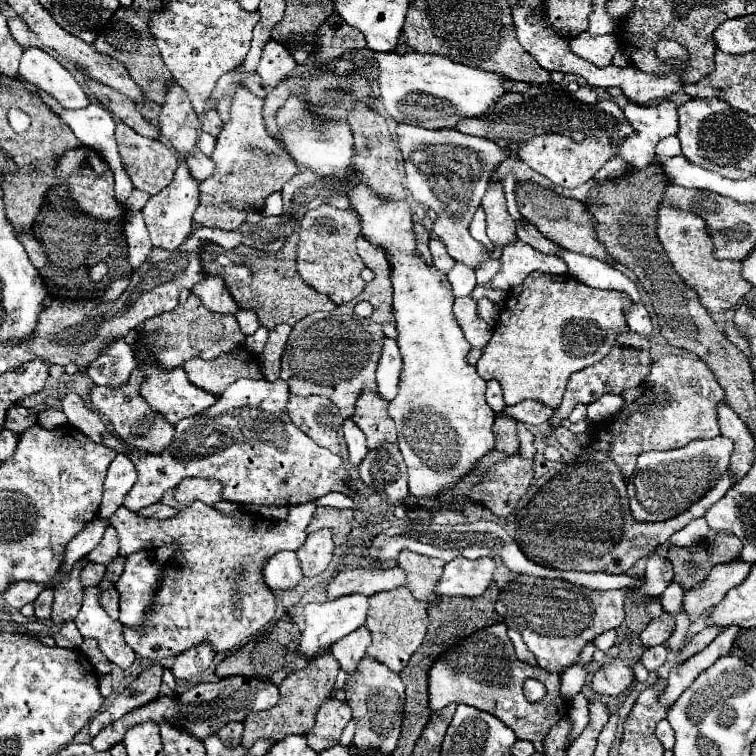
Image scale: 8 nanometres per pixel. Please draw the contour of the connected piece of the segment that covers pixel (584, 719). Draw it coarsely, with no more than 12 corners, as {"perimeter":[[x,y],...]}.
{"perimeter":[[583,692],[571,700],[569,716],[573,732],[569,742],[589,724],[587,704]]}

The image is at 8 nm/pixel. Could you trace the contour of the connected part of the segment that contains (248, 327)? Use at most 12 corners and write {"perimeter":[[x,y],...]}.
{"perimeter":[[239,310],[237,318],[243,334],[249,336],[259,328],[257,314]]}

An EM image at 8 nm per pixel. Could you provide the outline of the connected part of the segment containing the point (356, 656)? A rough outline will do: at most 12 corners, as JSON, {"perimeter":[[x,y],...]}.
{"perimeter":[[363,626],[331,646],[343,672],[355,674],[371,634]]}

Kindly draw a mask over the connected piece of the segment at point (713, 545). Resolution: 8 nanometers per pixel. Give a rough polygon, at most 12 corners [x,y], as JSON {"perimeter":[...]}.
{"perimeter":[[727,534],[689,548],[671,546],[673,582],[683,590],[713,566],[737,560],[741,540]]}

